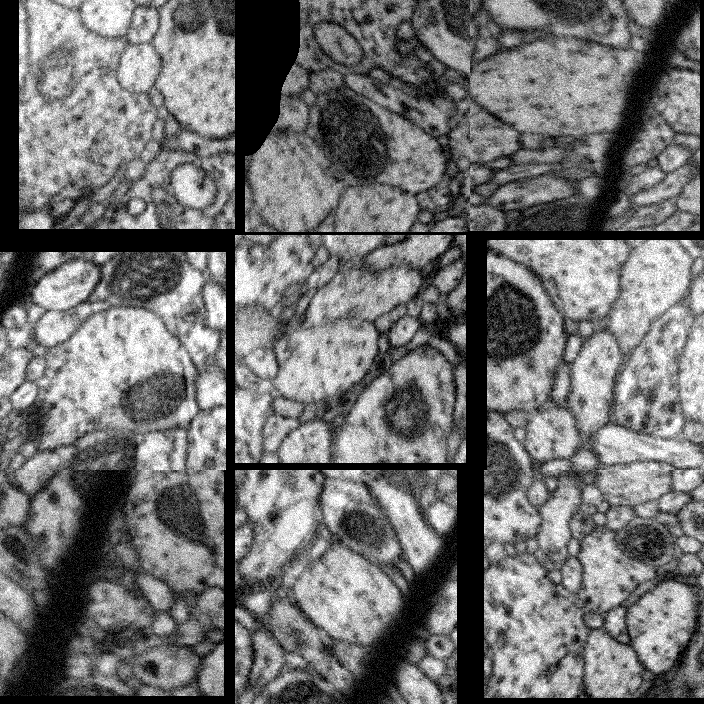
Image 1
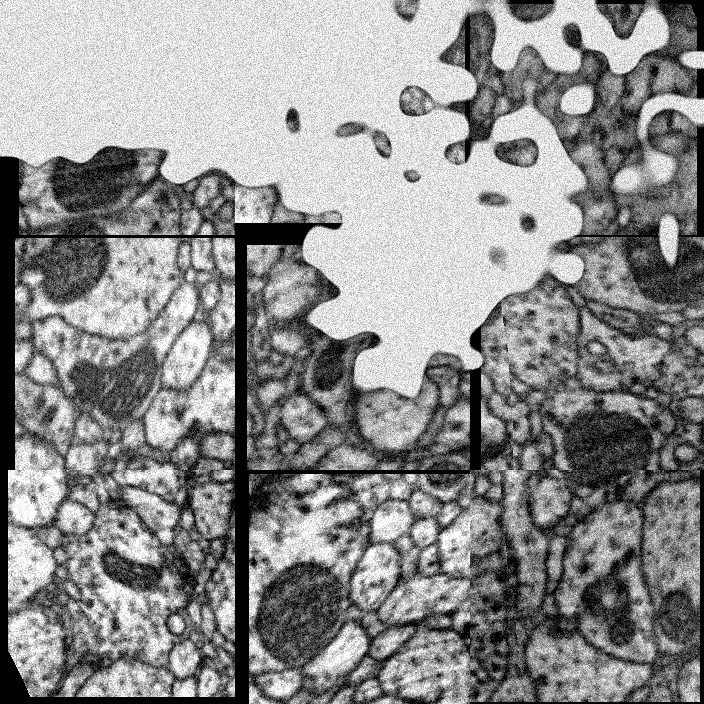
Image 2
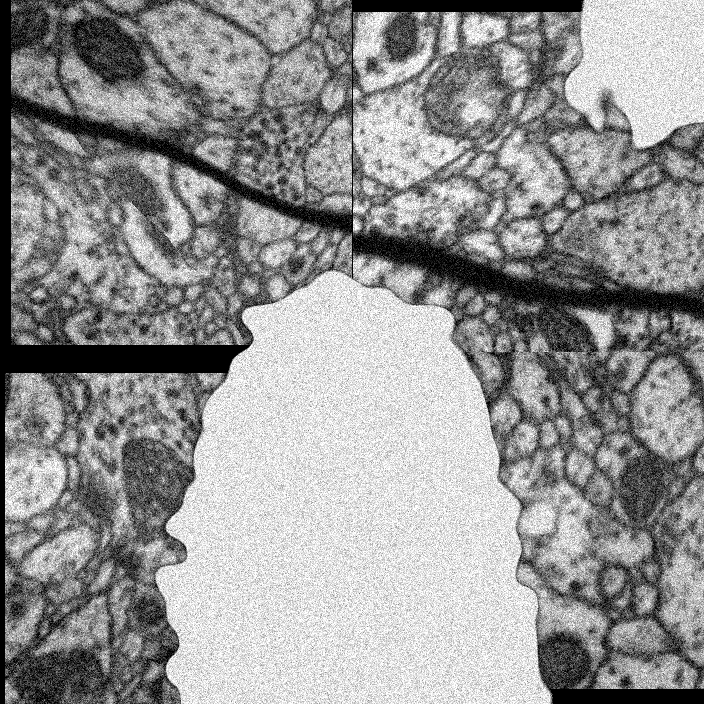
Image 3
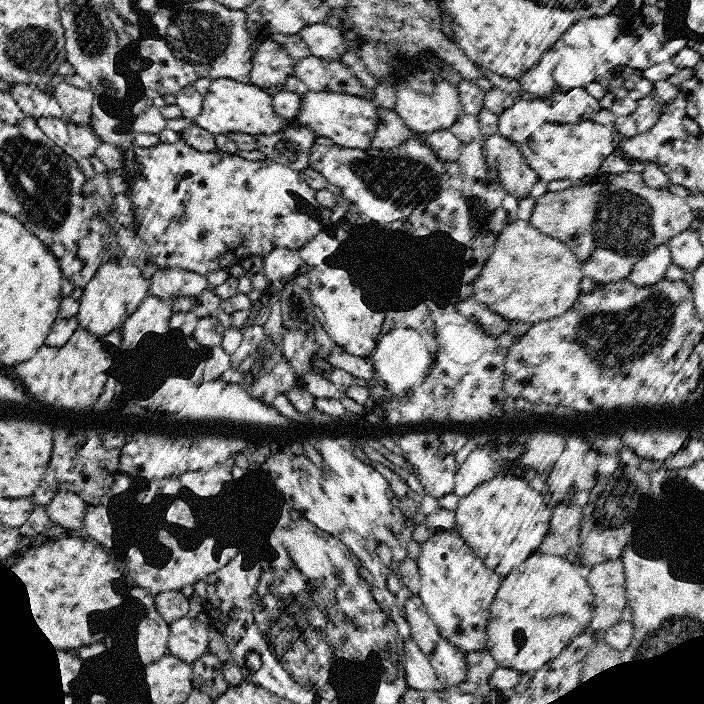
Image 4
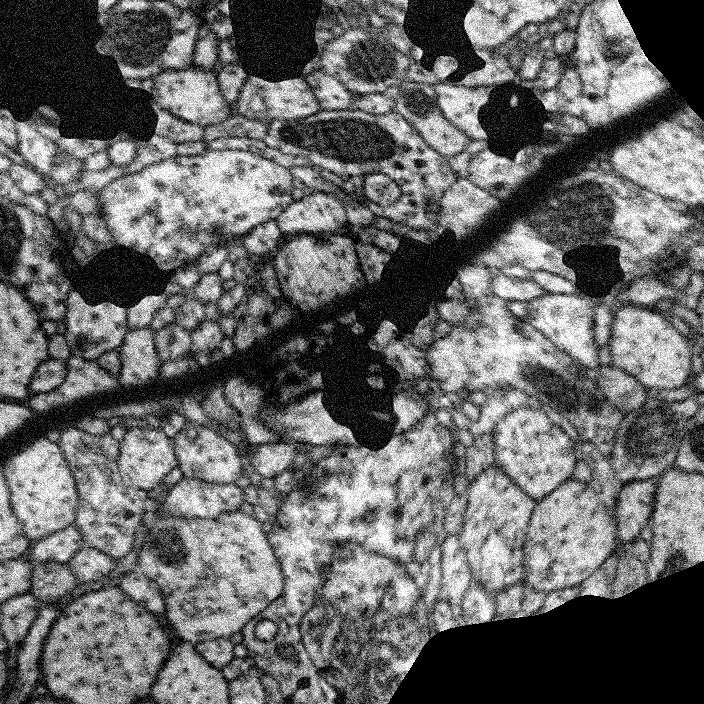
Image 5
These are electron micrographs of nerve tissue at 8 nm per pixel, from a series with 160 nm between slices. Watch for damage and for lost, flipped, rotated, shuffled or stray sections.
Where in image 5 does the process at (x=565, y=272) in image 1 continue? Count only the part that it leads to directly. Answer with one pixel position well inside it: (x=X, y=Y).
(x=40, y=479)

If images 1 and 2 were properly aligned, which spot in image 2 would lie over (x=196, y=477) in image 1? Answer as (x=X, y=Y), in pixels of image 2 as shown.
(x=143, y=622)

